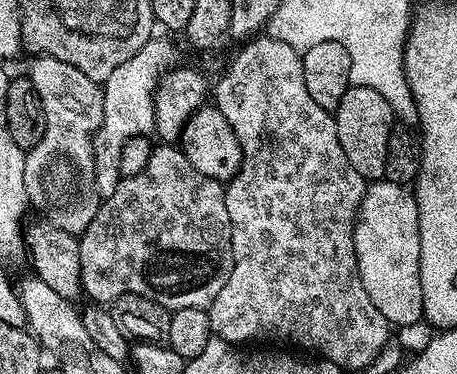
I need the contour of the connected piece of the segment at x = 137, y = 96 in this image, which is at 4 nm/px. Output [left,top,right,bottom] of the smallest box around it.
[93,38,173,197]

